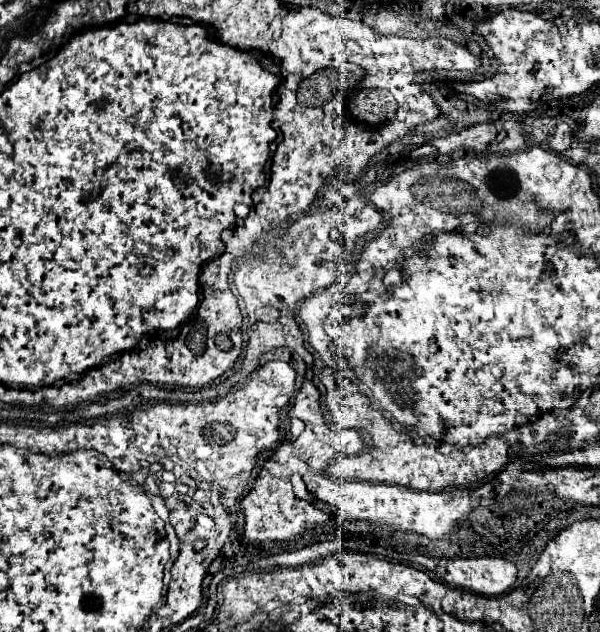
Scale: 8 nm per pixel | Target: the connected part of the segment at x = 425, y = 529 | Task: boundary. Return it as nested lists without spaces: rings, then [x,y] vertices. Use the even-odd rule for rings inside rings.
[[[306,379],[291,410],[295,418],[301,418],[305,422],[303,434],[295,442],[275,450],[275,454],[263,464],[253,484],[253,490],[243,498],[241,506],[245,514],[245,536],[249,540],[257,540],[257,542],[293,540],[305,530],[325,524],[331,516],[329,510],[335,512],[341,510],[351,520],[389,526],[393,530],[419,534],[431,540],[443,540],[445,534],[455,530],[465,520],[465,516],[478,507],[479,500],[473,499],[468,490],[415,492],[415,490],[403,490],[397,485],[337,482],[331,476],[327,476],[325,470],[331,466],[331,462],[343,464],[343,458],[347,458],[344,455],[359,454],[361,450],[365,450],[365,442],[357,430],[335,431],[335,428],[327,426],[319,400],[321,400],[319,390],[313,386],[311,380]],[[293,474],[301,474],[309,494],[313,496],[311,502],[299,500],[293,494],[293,486],[291,486]],[[439,522],[445,522],[445,530],[439,526]]]

